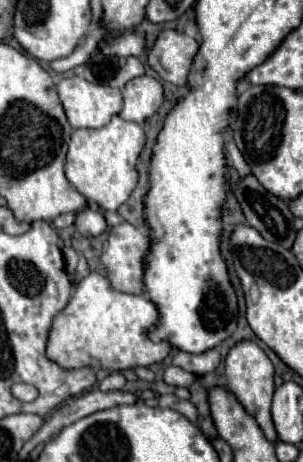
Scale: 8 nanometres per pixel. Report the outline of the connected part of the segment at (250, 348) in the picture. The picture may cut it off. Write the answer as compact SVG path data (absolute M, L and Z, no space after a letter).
M241 341L241 343L237 343L229 351L229 355L225 359L225 377L227 377L229 391L245 407L245 411L255 417L255 421L263 429L265 437L271 443L275 443L277 441L277 431L275 431L273 419L269 415L269 407L271 407L271 399L273 399L273 389L275 389L273 387L273 363L265 355L265 351L259 345L255 345L253 341Z

